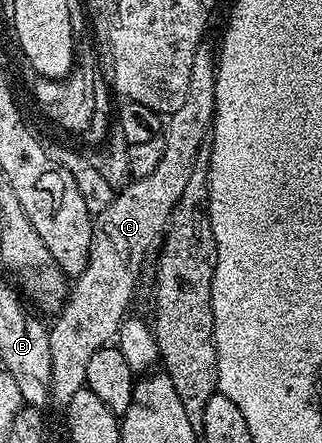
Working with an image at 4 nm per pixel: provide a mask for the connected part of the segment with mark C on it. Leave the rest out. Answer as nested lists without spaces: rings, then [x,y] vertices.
[[[202,41],[195,49],[195,61],[191,61],[191,85],[187,85],[187,98],[183,105],[168,116],[163,127],[163,157],[159,165],[147,177],[133,179],[125,188],[118,190],[113,196],[113,203],[106,207],[101,215],[93,220],[93,236],[91,237],[91,253],[83,273],[76,276],[74,285],[68,292],[65,306],[61,308],[57,319],[49,327],[49,344],[51,345],[51,381],[49,394],[52,402],[64,405],[75,397],[85,387],[87,364],[93,354],[101,347],[112,344],[121,329],[121,324],[127,318],[125,310],[137,291],[137,282],[141,279],[141,266],[145,263],[145,254],[149,246],[156,244],[162,236],[165,224],[169,222],[171,209],[175,209],[175,201],[183,197],[183,188],[191,177],[191,169],[195,169],[195,157],[201,147],[206,146],[213,129],[213,114],[215,113],[215,81],[217,80],[217,61],[215,51],[208,47],[208,42]]]

